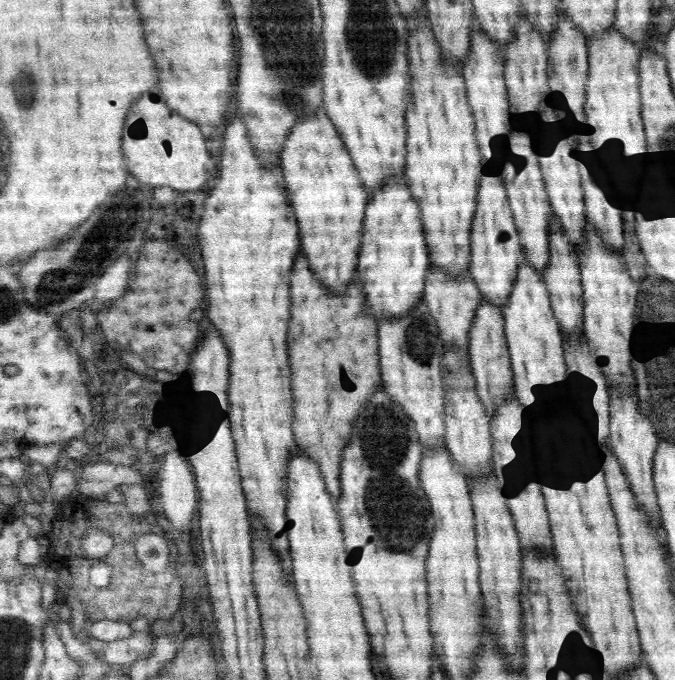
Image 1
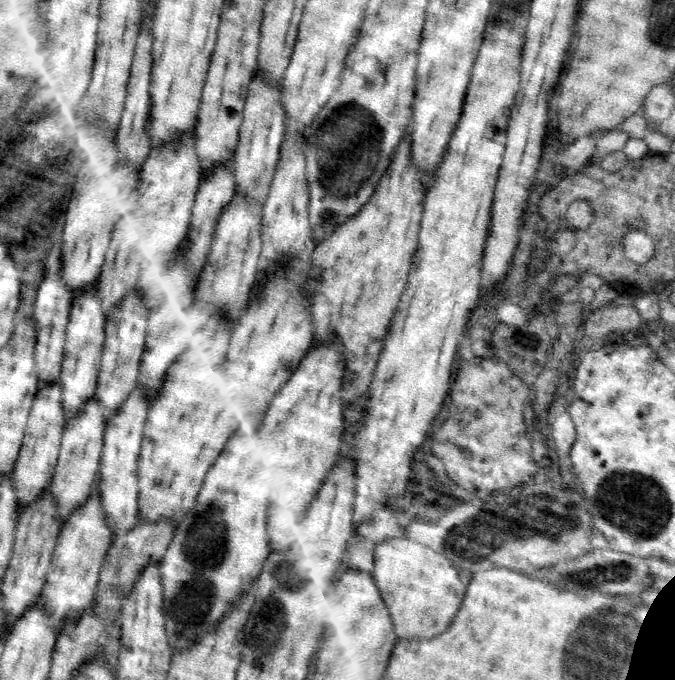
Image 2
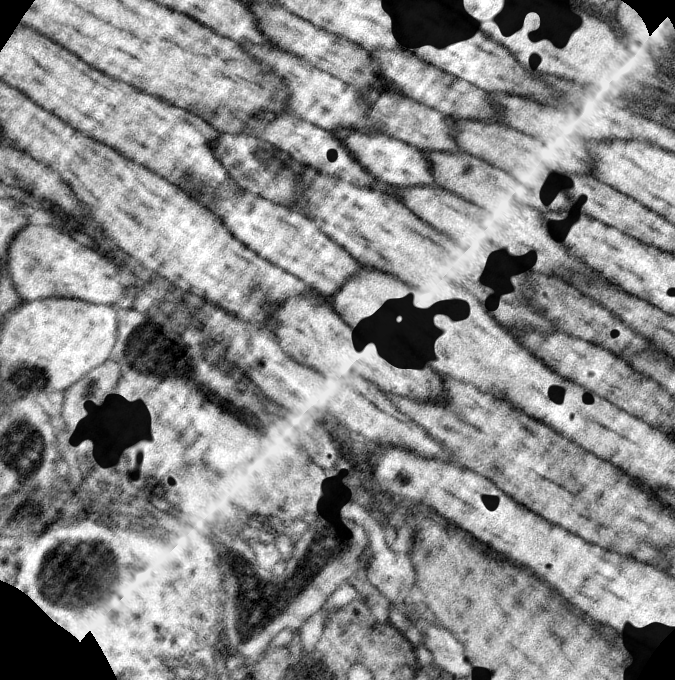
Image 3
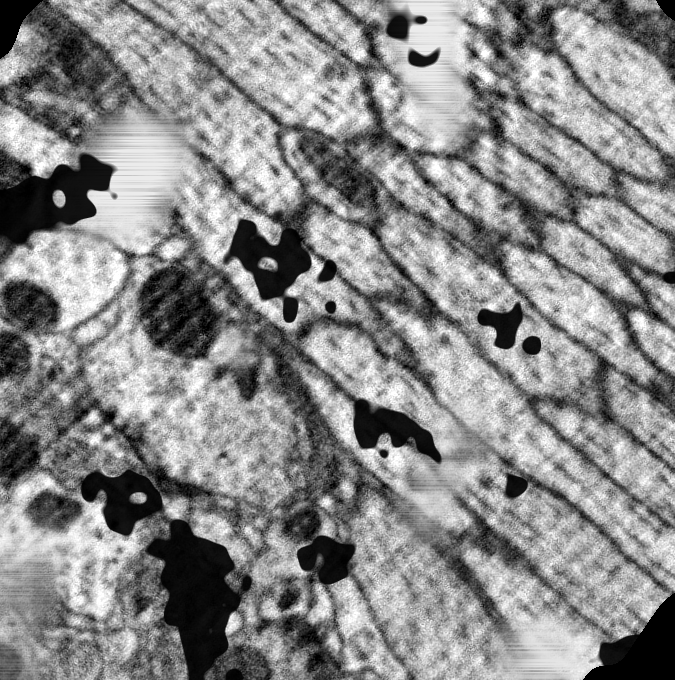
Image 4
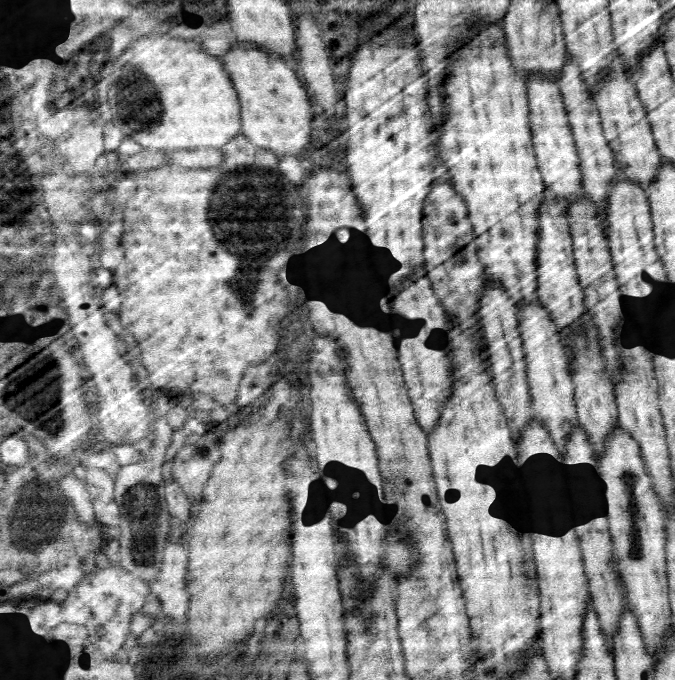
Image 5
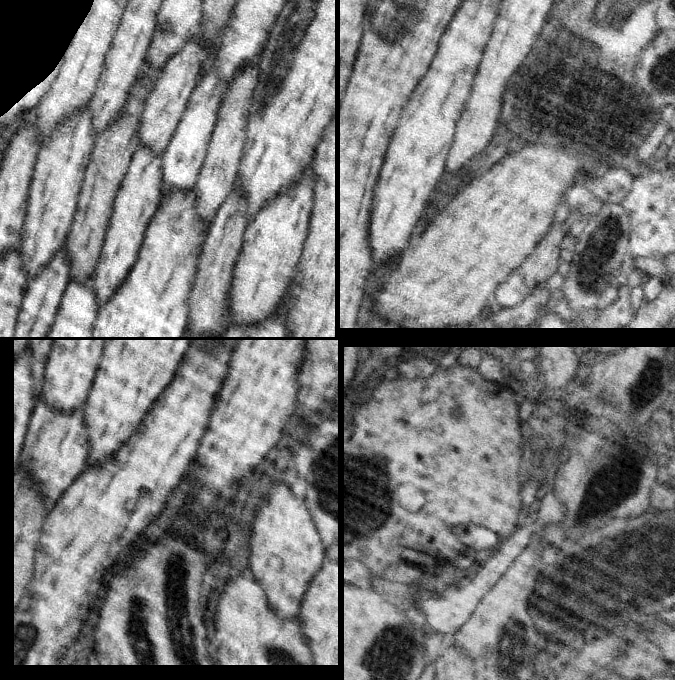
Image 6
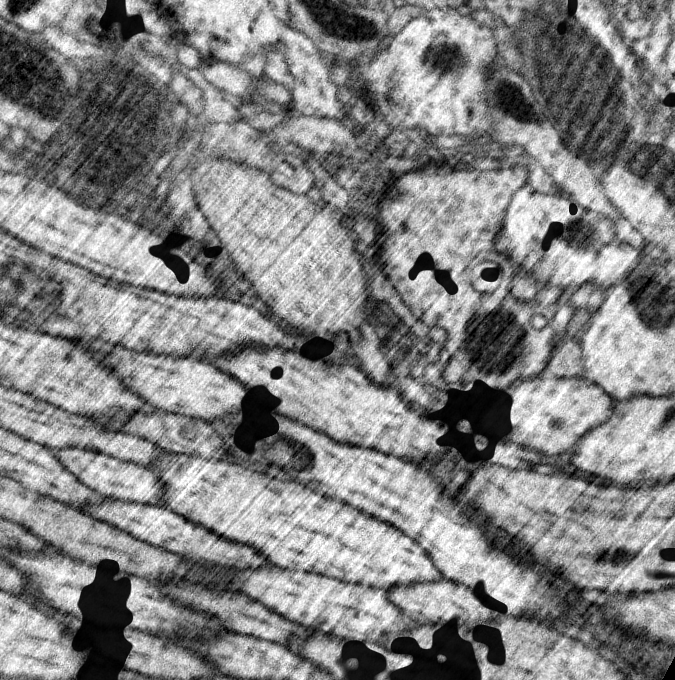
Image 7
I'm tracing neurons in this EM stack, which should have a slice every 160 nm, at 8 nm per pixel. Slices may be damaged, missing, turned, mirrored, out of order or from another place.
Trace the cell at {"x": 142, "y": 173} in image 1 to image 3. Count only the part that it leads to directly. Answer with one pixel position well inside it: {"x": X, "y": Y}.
{"x": 47, "y": 346}

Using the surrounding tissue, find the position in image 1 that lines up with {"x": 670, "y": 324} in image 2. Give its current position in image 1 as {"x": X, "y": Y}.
{"x": 31, "y": 477}

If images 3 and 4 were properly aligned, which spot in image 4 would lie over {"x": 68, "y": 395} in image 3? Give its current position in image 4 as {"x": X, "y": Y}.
{"x": 71, "y": 342}

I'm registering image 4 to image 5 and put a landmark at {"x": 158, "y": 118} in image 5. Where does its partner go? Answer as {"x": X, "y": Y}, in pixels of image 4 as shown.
{"x": 56, "y": 293}

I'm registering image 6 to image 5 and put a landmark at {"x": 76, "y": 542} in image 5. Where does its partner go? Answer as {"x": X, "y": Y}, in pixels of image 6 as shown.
{"x": 666, "y": 279}

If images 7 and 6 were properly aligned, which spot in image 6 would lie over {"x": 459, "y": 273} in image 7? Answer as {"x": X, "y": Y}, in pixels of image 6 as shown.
{"x": 408, "y": 469}

